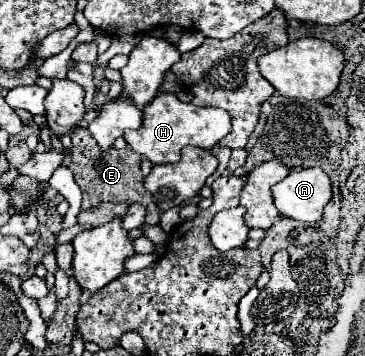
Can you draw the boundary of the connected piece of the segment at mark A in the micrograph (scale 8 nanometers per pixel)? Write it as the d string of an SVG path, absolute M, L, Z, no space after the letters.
M293 168L285 180L273 186L273 200L283 216L315 224L323 218L323 208L331 200L331 180L319 168Z

